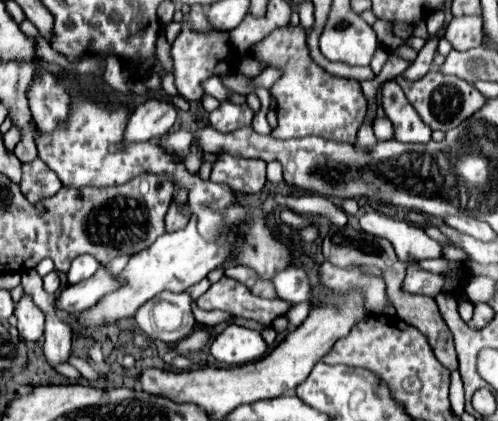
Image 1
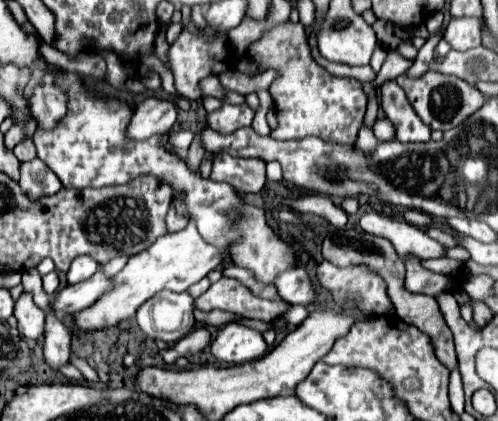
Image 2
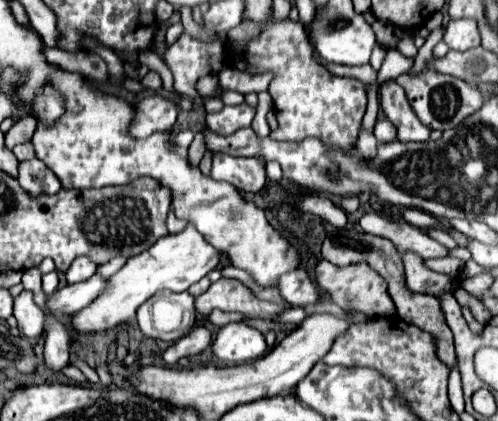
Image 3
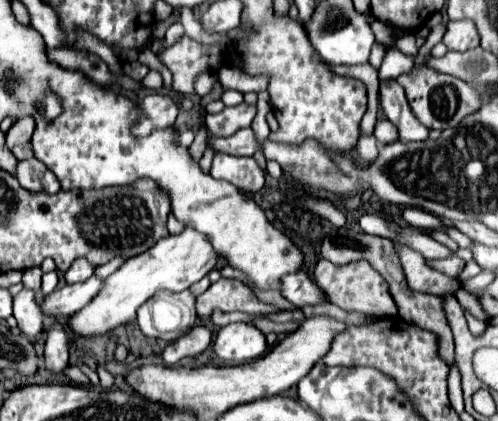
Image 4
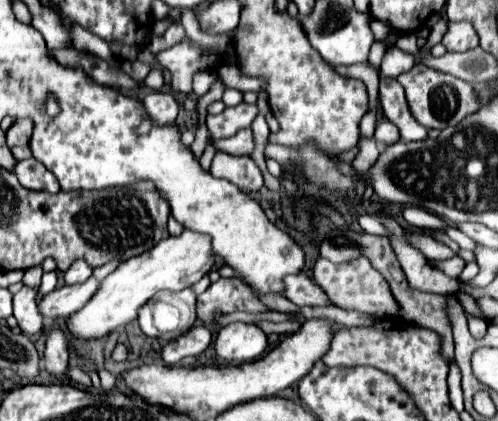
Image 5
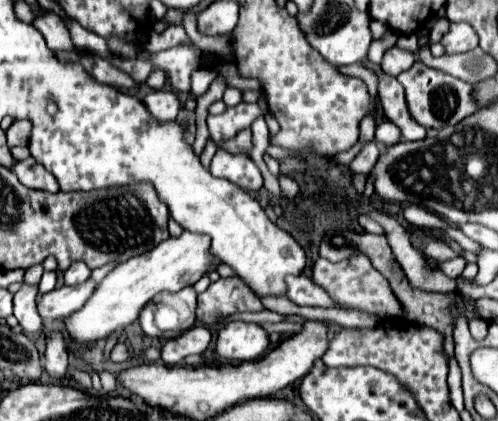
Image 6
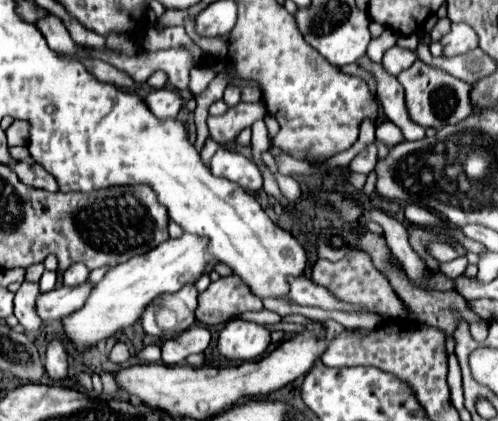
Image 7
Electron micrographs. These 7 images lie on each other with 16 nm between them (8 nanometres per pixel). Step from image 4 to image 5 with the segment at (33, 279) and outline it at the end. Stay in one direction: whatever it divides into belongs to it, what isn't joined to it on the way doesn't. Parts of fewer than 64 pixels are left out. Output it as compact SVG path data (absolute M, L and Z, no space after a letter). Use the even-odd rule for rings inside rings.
M34 266L34 268L28 268L26 272L24 272L24 284L26 286L34 286L34 288L38 288L38 284L40 284L40 278L42 278L42 266Z

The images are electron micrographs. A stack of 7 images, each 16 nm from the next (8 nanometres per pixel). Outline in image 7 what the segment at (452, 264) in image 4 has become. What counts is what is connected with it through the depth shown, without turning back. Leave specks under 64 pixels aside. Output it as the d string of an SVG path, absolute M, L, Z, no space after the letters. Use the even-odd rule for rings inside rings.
M460 256L460 258L452 260L452 262L440 264L440 270L442 270L442 272L448 276L448 278L458 278L458 276L462 276L462 274L464 274L466 266L468 266L468 260L466 260L466 256Z

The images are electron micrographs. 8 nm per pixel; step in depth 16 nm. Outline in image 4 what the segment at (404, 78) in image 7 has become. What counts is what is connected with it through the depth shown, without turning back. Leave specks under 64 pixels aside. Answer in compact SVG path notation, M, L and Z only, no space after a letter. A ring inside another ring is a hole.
M426 66L412 68L410 72L400 74L396 80L406 90L406 98L408 98L412 114L426 128L436 128L436 130L454 128L466 116L470 116L472 112L476 112L482 106L482 96L472 84L468 84L468 82L464 82L460 78L454 78L454 76L448 76L448 74L436 72L436 70L426 68Z

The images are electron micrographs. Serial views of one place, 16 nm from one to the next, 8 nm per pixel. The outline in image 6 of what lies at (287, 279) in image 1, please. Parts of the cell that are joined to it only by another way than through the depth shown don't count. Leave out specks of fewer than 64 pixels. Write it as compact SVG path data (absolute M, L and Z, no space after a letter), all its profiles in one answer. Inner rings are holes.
M290 276L288 284L288 298L300 306L322 306L322 308L344 308L340 306L324 288L314 284L308 276Z

